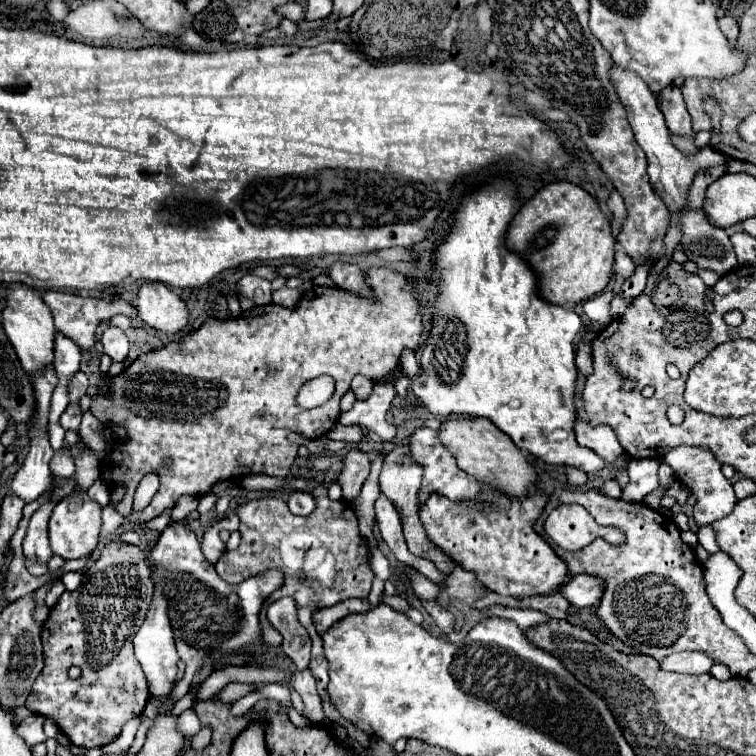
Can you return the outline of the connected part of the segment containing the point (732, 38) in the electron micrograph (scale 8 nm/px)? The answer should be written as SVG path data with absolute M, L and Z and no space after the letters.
M724 16L724 18L720 18L720 28L724 30L724 36L728 38L728 42L734 44L738 38L738 22L730 16Z

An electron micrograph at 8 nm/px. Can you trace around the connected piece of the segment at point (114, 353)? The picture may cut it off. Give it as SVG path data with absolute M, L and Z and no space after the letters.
M108 324L108 328L102 334L102 344L104 344L104 352L114 362L126 360L128 350L130 350L130 342L128 342L128 336L126 336L126 332L122 328Z

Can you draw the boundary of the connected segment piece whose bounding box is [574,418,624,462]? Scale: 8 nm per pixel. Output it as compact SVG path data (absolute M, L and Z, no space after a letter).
M576 418L574 424L574 432L576 432L576 442L592 448L596 454L600 454L606 462L612 462L616 456L624 454L614 430L610 430L610 426L592 426L580 418Z

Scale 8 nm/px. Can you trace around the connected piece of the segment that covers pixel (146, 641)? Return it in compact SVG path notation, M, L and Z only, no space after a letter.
M156 586L154 592L154 600L152 606L148 610L148 616L144 620L144 624L140 626L138 634L134 636L134 654L138 658L138 662L142 664L142 670L146 674L148 686L150 686L150 694L154 698L168 698L174 680L176 680L176 662L178 662L178 654L176 654L176 646L174 646L174 634L172 634L172 626L166 614L166 598L162 594L162 588Z

